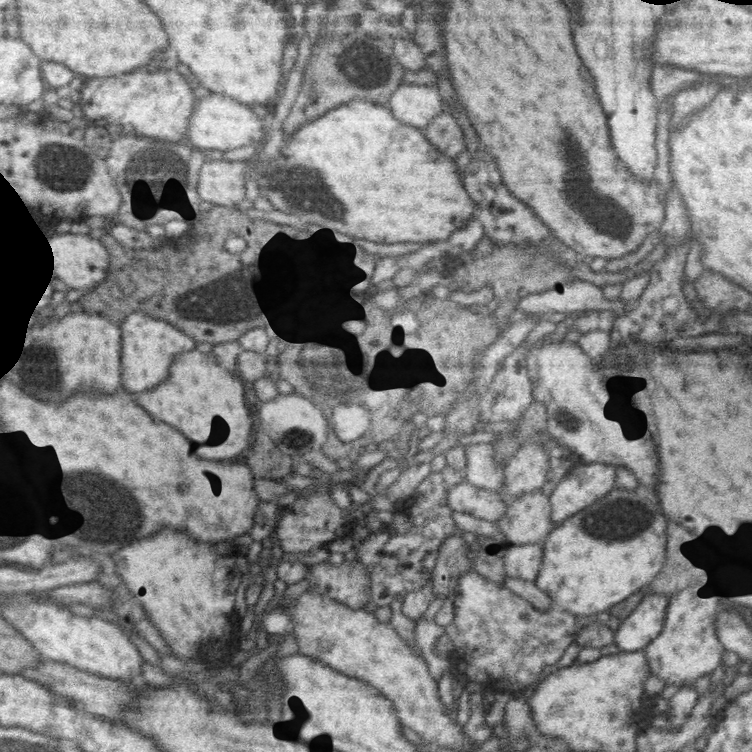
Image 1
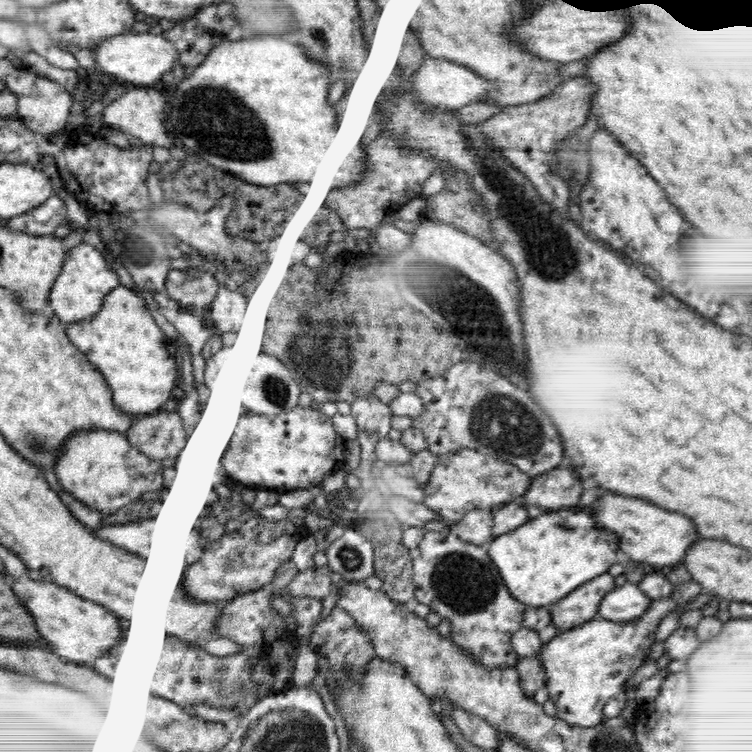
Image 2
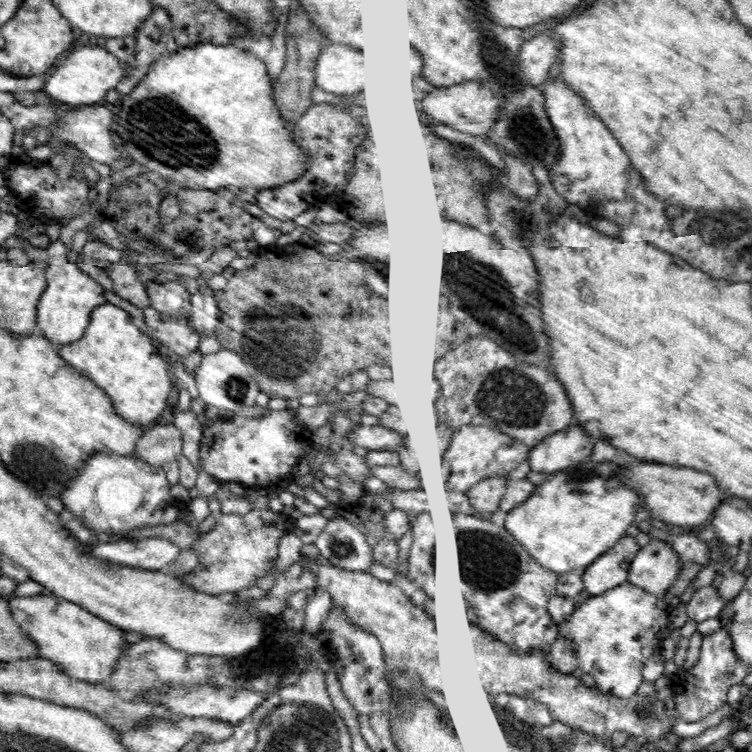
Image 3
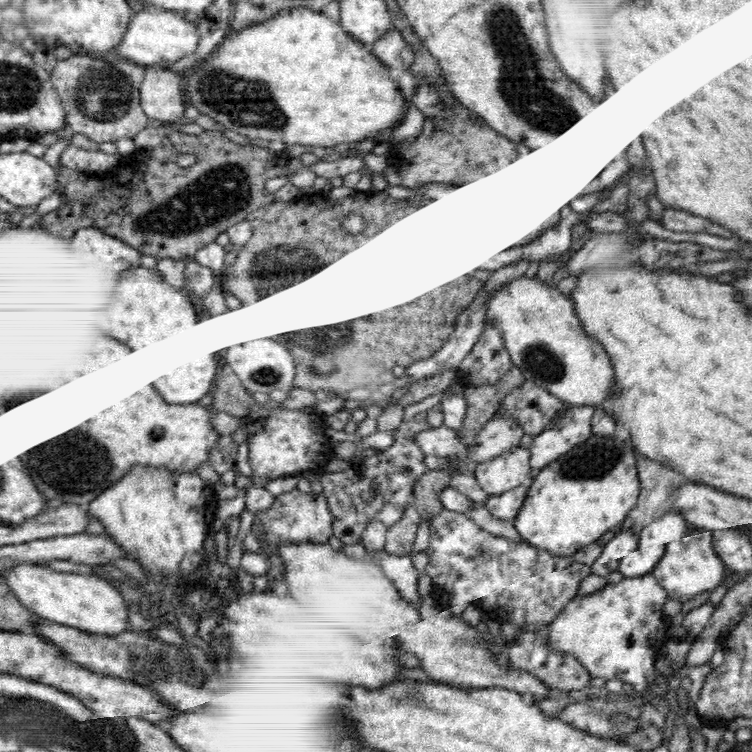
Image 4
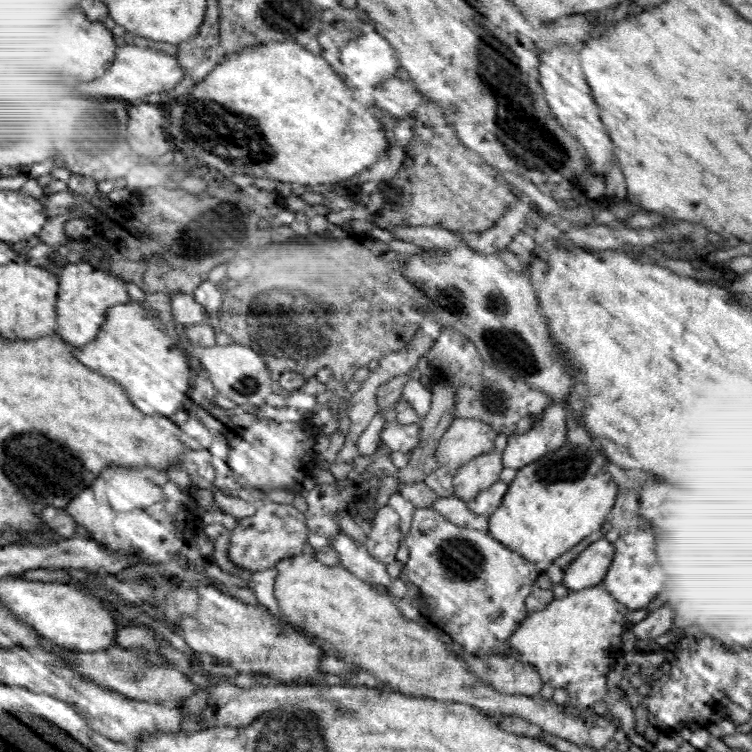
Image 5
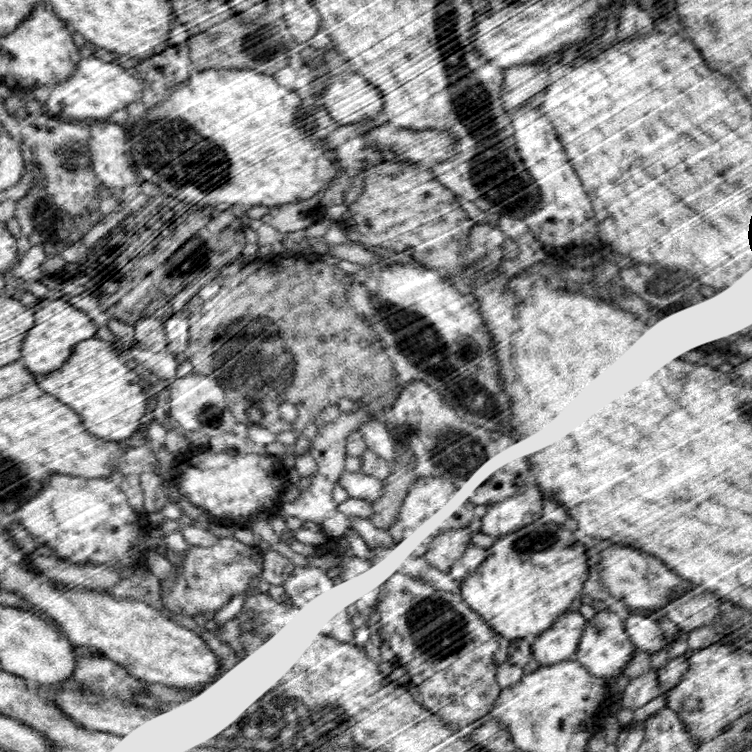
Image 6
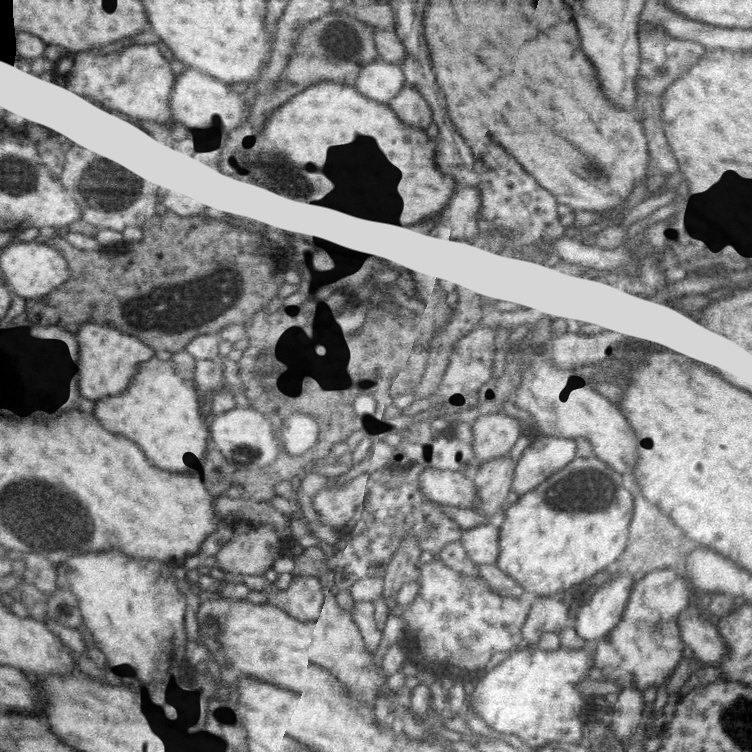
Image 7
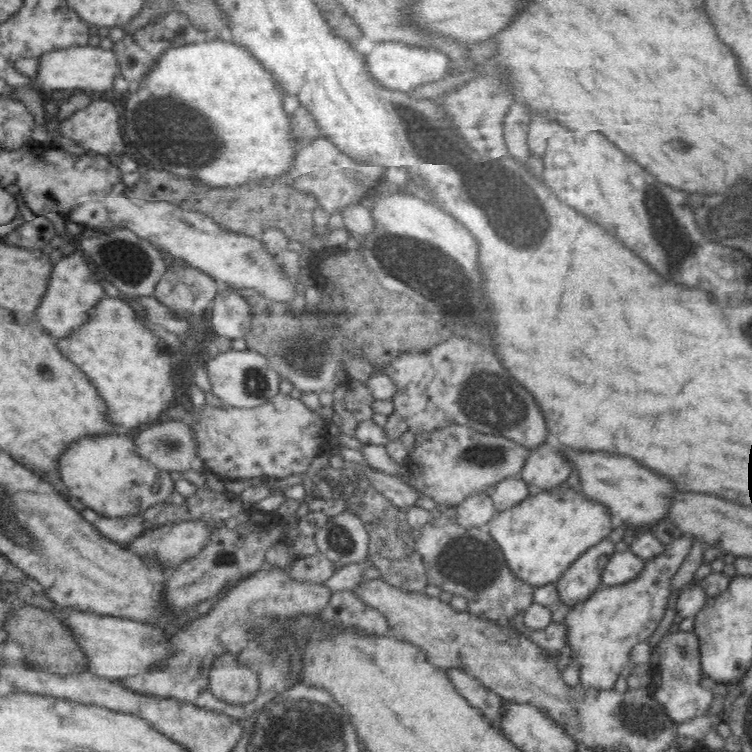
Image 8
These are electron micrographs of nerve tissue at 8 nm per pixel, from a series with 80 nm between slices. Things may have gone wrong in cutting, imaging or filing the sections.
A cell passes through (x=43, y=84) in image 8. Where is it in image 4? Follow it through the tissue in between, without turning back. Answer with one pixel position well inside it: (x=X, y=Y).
(x=155, y=36)

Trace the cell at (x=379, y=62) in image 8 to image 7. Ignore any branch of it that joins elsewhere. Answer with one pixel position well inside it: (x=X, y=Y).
(x=381, y=81)

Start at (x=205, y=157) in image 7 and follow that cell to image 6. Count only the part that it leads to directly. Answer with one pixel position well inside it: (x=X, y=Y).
(x=109, y=148)

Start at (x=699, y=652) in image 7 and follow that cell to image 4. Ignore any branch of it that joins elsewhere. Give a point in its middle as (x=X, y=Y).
(x=737, y=550)

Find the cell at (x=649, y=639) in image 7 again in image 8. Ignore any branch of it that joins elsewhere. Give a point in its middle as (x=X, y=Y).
(x=623, y=567)

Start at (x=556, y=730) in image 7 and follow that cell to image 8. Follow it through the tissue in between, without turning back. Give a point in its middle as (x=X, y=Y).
(x=601, y=631)

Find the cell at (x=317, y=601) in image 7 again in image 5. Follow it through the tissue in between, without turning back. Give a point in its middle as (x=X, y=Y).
(x=277, y=531)

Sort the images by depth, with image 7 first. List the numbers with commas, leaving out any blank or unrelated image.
7, 1, 4, 5, 6, 3, 2, 8

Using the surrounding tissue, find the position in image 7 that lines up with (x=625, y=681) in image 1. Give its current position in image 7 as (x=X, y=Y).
(x=578, y=674)

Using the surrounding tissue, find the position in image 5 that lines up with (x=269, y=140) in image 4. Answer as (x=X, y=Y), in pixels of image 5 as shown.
(x=263, y=177)

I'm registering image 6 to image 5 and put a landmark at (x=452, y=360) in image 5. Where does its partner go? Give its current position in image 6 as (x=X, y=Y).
(x=422, y=407)

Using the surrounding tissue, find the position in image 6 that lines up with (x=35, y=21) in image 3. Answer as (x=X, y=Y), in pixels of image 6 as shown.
(x=35, y=28)

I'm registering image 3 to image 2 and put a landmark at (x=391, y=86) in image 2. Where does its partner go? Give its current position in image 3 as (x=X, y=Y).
(x=300, y=78)

